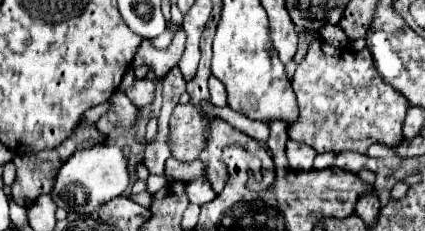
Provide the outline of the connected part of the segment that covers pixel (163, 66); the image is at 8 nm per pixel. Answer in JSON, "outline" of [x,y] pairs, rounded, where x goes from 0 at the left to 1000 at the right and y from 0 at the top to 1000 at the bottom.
{"outline":[[[419,134],[419,143],[409,152],[400,203],[386,212],[386,221],[362,212],[348,169],[334,169],[329,212],[325,212],[320,238],[315,238],[315,273],[311,273],[311,281],[325,290],[325,281],[344,273],[344,281],[358,290],[358,307],[362,307],[372,333],[386,333],[405,290],[419,281],[424,247],[428,247],[428,229],[433,229],[433,177],[438,177],[438,160],[424,152],[424,143],[428,143],[428,134]]]}

